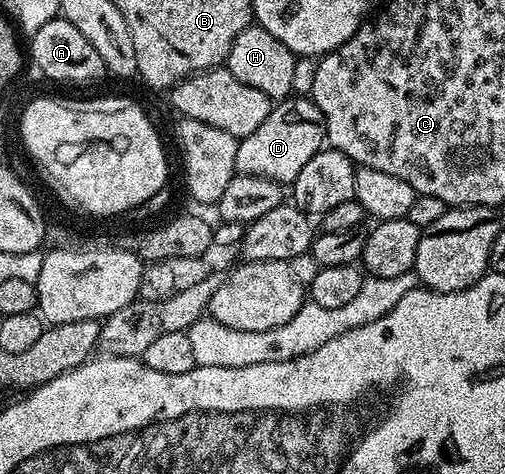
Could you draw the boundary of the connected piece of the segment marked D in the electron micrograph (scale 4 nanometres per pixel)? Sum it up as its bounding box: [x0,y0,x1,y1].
[236,97,326,185]

